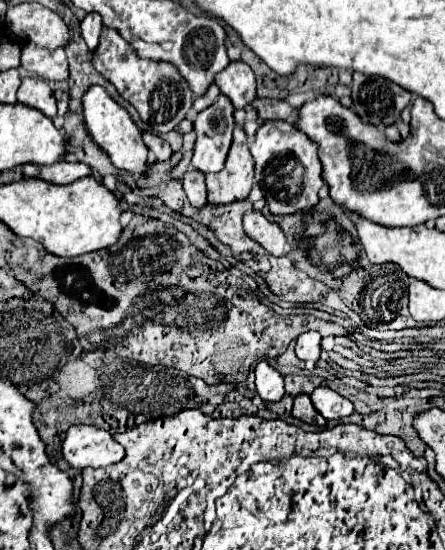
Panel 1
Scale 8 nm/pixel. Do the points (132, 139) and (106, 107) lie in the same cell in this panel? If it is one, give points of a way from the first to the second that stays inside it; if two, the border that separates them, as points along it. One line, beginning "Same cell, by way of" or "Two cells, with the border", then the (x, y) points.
Same cell, by way of (111, 128)

